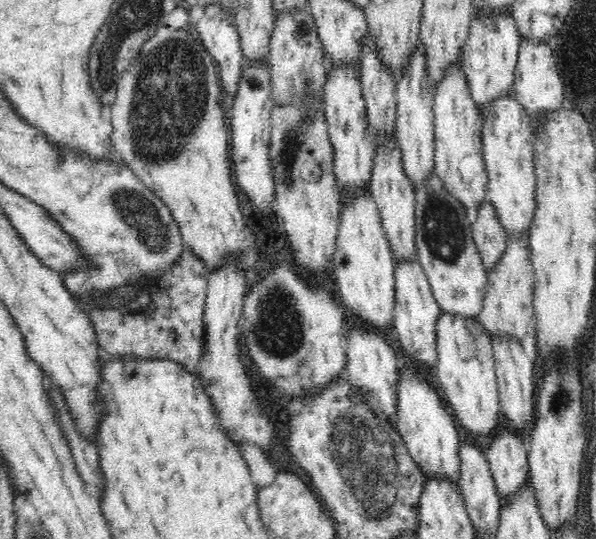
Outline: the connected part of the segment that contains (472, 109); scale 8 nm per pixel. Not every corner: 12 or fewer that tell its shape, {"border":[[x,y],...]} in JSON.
{"border":[[461,64],[434,88],[433,172],[474,221],[486,200],[481,115]]}

